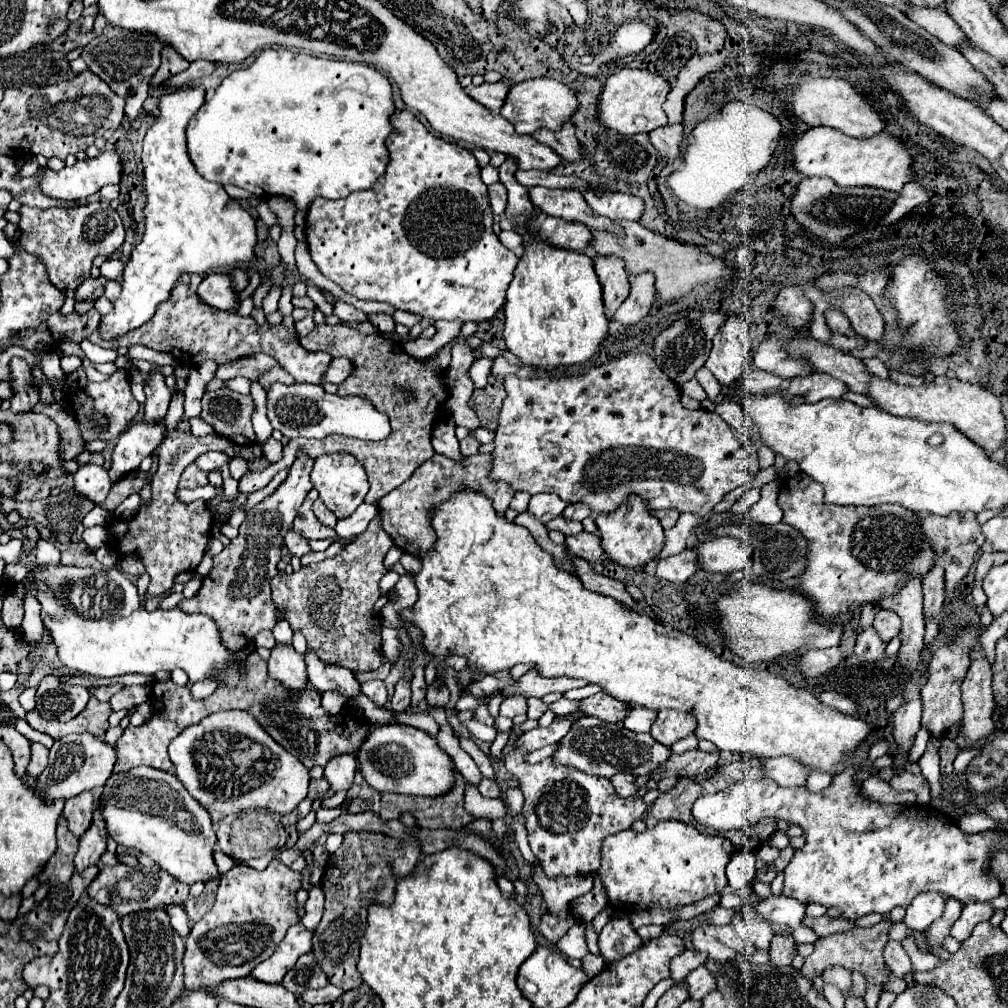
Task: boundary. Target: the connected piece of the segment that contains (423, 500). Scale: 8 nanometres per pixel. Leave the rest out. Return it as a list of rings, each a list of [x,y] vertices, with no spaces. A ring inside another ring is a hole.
[[[436,454],[432,460],[418,466],[416,472],[402,486],[392,490],[388,496],[384,496],[378,502],[382,528],[388,532],[388,536],[394,540],[394,544],[398,548],[402,548],[404,552],[416,554],[418,558],[424,558],[428,554],[428,550],[432,548],[432,544],[436,542],[436,534],[430,524],[428,512],[432,506],[444,502],[444,498],[448,498],[448,494],[452,494],[454,490],[462,490],[464,486],[470,486],[470,488],[482,492],[484,496],[488,496],[490,500],[494,500],[496,512],[504,514],[510,506],[514,490],[506,482],[492,480],[490,466],[492,466],[492,454],[470,456],[470,458],[466,458],[464,464],[458,464],[442,454]]]

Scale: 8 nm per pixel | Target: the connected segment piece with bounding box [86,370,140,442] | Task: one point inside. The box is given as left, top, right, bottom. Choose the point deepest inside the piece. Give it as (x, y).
(112, 399)

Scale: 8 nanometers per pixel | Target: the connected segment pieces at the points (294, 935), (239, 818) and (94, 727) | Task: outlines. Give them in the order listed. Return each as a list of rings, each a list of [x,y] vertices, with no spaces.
[[[298,922],[288,930],[286,938],[278,944],[276,952],[268,960],[260,962],[250,976],[266,984],[280,984],[286,972],[292,968],[292,964],[296,964],[296,960],[310,950],[312,950],[312,932],[308,932]]]
[[[246,810],[246,812],[238,812],[238,814],[230,814],[226,816],[218,828],[216,828],[216,836],[220,842],[220,848],[224,854],[232,856],[236,862],[244,862],[248,864],[250,860],[258,858],[260,852],[272,852],[280,848],[280,816],[276,812],[268,812],[268,810]]]
[[[94,696],[88,700],[86,708],[72,720],[68,722],[58,722],[58,720],[46,720],[42,718],[36,710],[26,712],[26,722],[44,734],[56,734],[56,736],[66,736],[66,734],[80,734],[80,732],[90,732],[94,736],[104,736],[108,730],[108,716],[112,714],[110,704],[98,702]]]

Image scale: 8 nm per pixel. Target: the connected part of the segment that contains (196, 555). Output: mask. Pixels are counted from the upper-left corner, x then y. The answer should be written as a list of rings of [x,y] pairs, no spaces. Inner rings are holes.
[[[180,428],[168,434],[158,448],[158,472],[152,478],[152,500],[148,508],[142,508],[130,520],[114,520],[108,526],[108,546],[120,556],[136,554],[144,562],[146,572],[150,574],[150,586],[146,590],[148,598],[170,590],[174,584],[174,576],[180,572],[194,572],[204,556],[212,530],[212,514],[200,500],[190,504],[180,502],[176,490],[184,468],[208,450],[218,450],[224,452],[228,458],[236,458],[236,444],[226,436],[212,434],[196,438],[192,436],[192,432]]]

